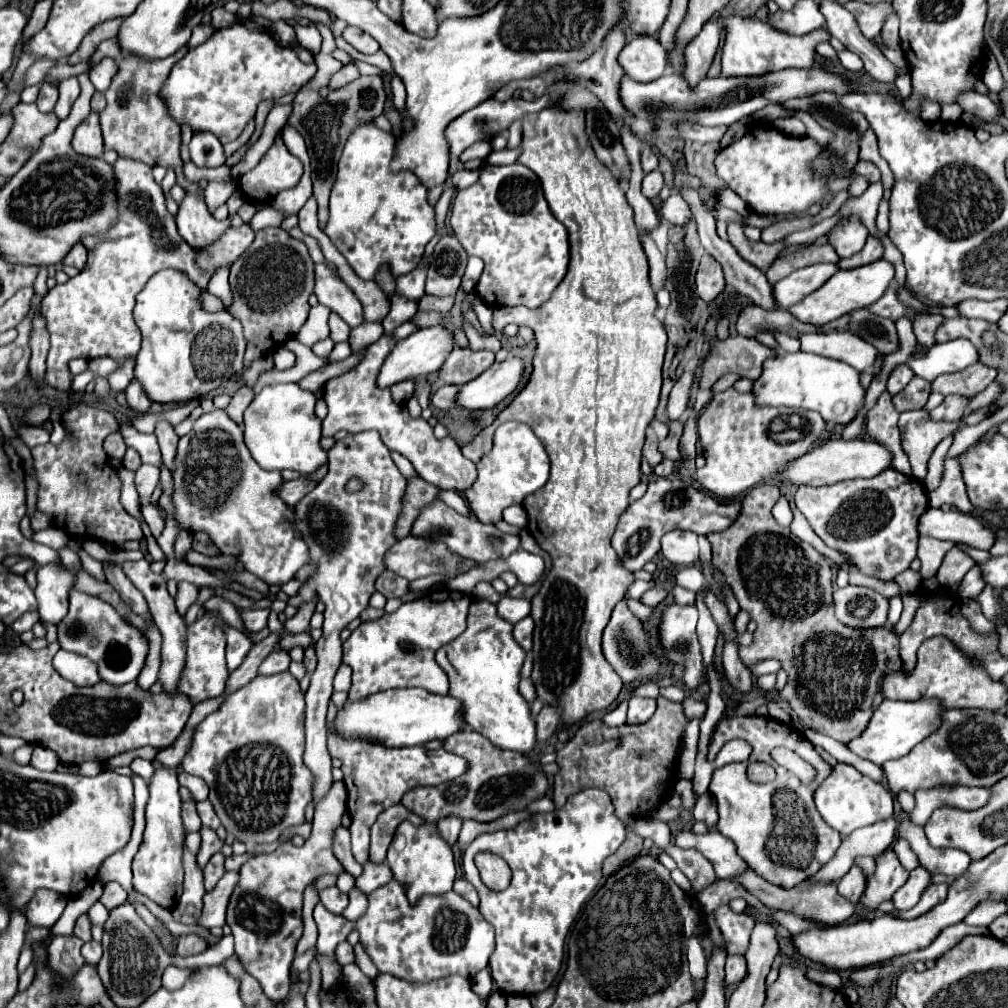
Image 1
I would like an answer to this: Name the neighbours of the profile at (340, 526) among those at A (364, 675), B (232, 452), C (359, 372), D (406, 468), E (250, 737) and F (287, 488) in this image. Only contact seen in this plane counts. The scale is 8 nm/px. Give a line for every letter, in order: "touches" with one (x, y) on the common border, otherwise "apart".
A: touches (342, 652)
B: touches (301, 536)
C: touches (377, 433)
D: touches (396, 466)
E: touches (304, 747)
F: touches (306, 493)

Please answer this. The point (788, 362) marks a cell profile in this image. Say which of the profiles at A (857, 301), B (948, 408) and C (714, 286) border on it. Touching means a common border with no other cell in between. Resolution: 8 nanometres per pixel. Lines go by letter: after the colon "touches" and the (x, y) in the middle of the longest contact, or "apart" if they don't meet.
A: apart
B: apart
C: apart

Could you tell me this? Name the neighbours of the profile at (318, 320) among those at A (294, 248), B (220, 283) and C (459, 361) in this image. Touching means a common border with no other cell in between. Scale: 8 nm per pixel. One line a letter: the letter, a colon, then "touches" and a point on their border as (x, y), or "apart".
A: touches (304, 323)
B: apart
C: apart

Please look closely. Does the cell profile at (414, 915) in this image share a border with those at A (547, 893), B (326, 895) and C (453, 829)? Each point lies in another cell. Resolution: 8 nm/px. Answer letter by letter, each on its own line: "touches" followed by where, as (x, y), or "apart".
A: touches (494, 933)
B: touches (327, 909)
C: apart

